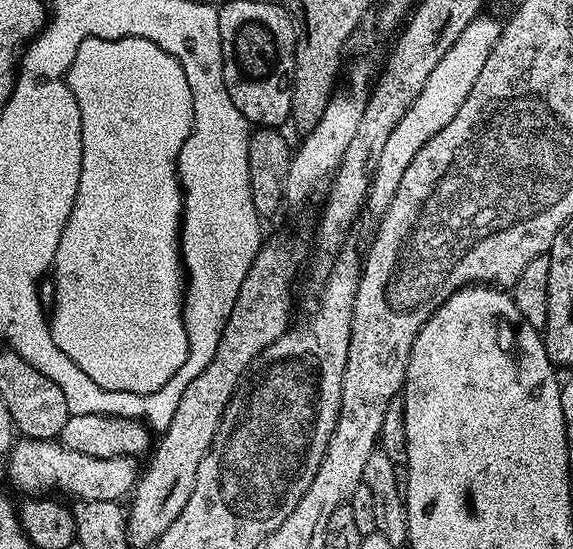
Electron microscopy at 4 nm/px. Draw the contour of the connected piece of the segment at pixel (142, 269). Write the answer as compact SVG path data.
M130 35L125 39L84 39L77 46L65 82L81 114L83 165L75 205L53 258L49 332L55 345L95 385L123 393L155 393L179 373L179 365L187 361L189 352L181 316L183 264L179 236L183 196L177 182L177 158L193 128L191 85L187 85L183 65L171 53Z

